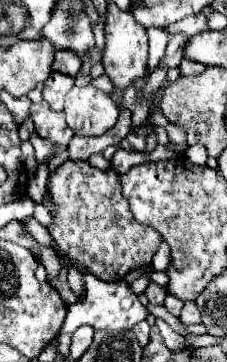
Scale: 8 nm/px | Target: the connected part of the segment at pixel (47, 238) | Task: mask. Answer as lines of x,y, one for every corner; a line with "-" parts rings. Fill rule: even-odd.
27,218
27,220
23,220
23,224
25,224
25,228
29,230
29,234
31,234
31,236
41,244
41,246
53,246
51,234
49,234
47,228
41,226
35,218

